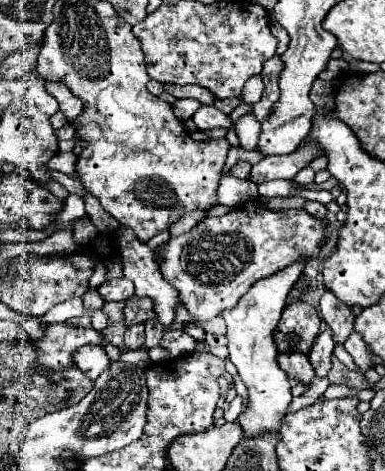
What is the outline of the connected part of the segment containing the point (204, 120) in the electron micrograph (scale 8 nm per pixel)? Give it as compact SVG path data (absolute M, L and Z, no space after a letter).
M202 106L194 116L194 124L198 130L212 130L212 128L230 128L232 120L228 114L218 110L216 106Z

